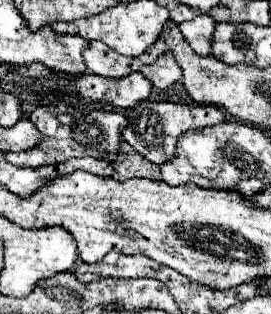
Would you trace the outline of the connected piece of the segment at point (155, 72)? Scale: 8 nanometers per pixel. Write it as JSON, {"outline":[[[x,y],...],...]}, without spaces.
{"outline":[[[166,53],[166,55],[160,55],[152,65],[146,65],[140,69],[146,79],[152,81],[152,85],[160,91],[172,87],[174,83],[178,83],[182,79],[182,71],[180,67],[176,65],[174,61],[174,55],[172,53]]]}

